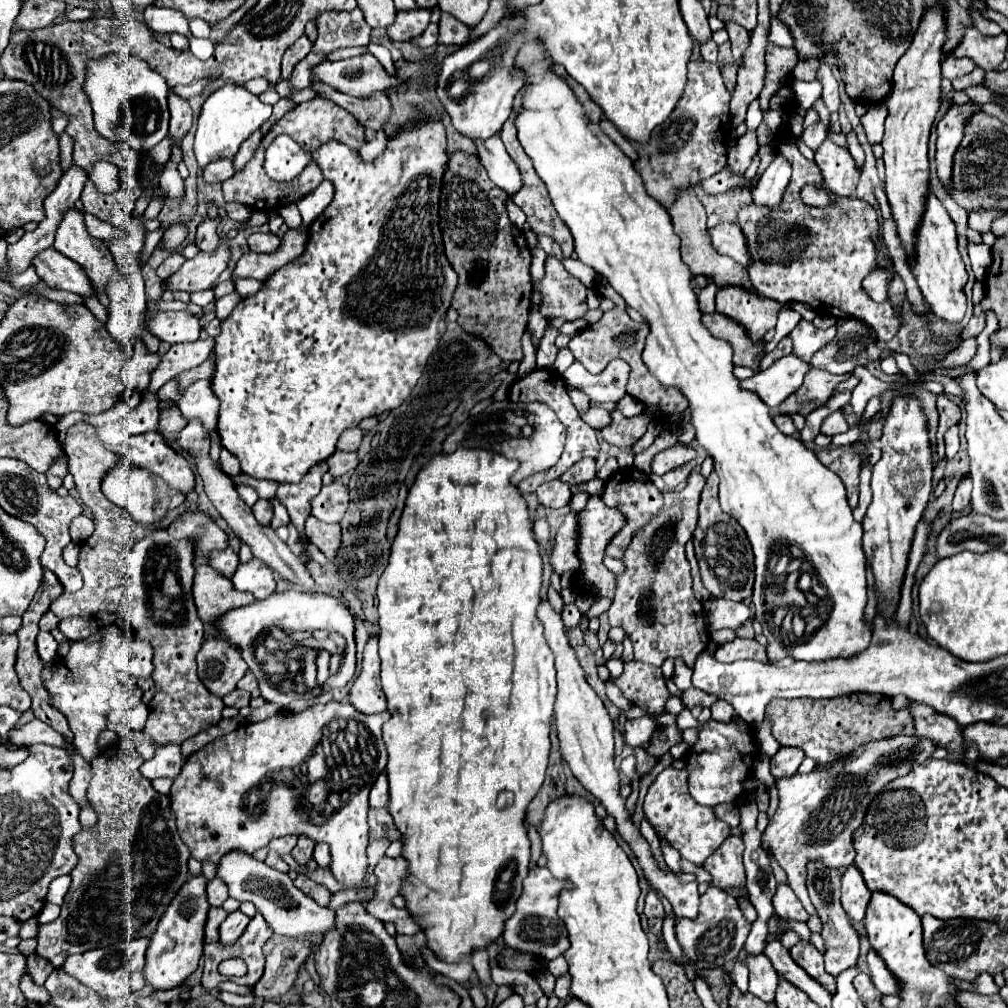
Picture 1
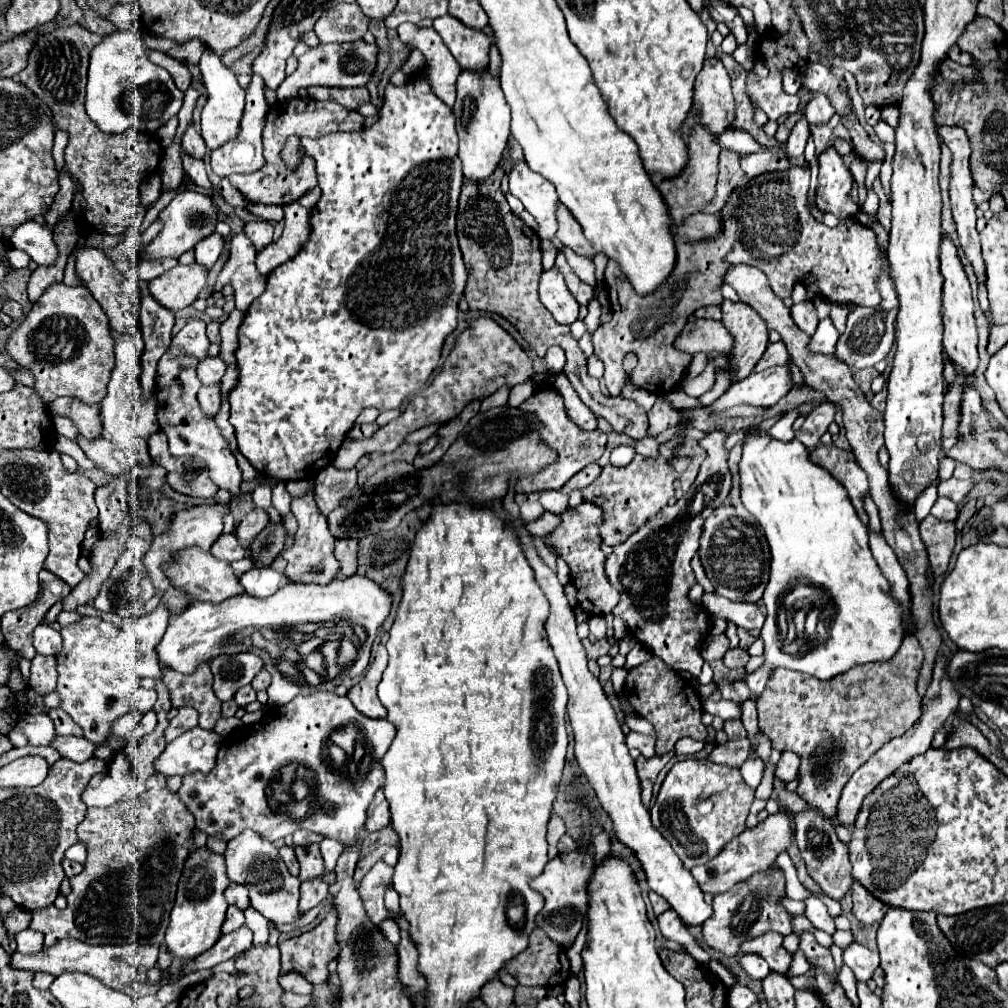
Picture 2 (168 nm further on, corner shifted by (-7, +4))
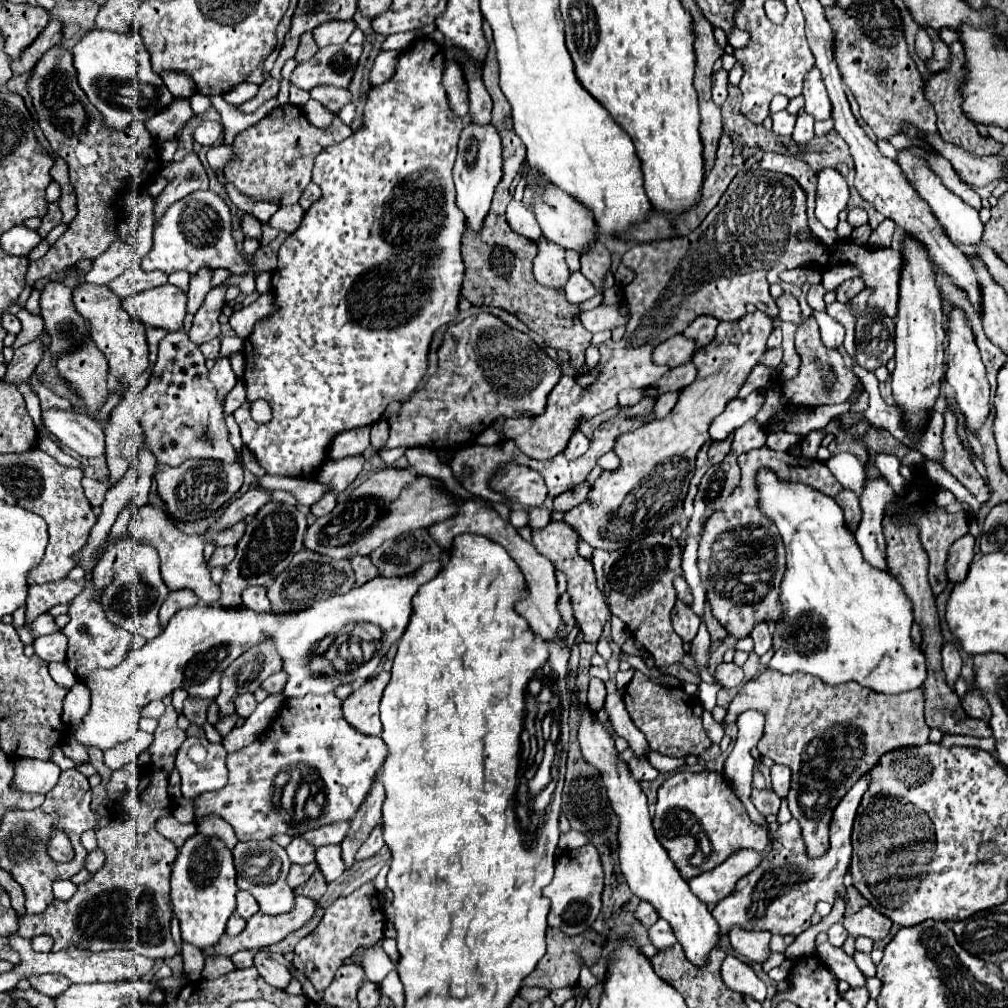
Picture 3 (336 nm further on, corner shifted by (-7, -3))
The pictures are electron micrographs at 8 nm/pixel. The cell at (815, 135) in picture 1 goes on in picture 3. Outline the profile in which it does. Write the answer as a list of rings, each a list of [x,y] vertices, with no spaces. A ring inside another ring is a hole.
[[[816,67],[806,75],[802,95],[806,99],[804,111],[808,115],[812,115],[816,121],[830,119],[830,99],[826,95],[826,87],[824,87],[822,77],[820,77],[820,71]]]

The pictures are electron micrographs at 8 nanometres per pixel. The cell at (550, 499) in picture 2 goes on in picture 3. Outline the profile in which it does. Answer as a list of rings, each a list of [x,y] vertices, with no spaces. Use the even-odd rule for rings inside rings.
[[[536,507],[530,511],[530,527],[532,529],[542,529],[544,525],[550,523],[550,511],[544,509],[544,507]]]

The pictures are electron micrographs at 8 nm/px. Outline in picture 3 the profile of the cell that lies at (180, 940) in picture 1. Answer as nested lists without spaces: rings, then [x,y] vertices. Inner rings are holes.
[[[196,833],[190,837],[172,867],[172,907],[180,921],[182,941],[198,949],[218,943],[224,935],[226,921],[236,909],[236,871],[232,861],[232,851],[224,847],[222,841],[214,837],[204,837]]]

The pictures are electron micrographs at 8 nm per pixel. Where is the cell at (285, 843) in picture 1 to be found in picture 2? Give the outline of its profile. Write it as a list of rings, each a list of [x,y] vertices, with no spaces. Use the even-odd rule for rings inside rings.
[[[298,830],[294,832],[294,846],[308,846],[308,844],[314,844],[314,842],[320,842],[324,836],[320,834],[312,834],[308,830]]]

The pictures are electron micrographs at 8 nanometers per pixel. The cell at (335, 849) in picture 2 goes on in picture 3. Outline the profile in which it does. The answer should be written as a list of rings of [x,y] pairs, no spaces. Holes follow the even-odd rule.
[[[324,845],[316,849],[316,863],[326,877],[326,883],[336,881],[346,869],[340,857],[340,845]]]

